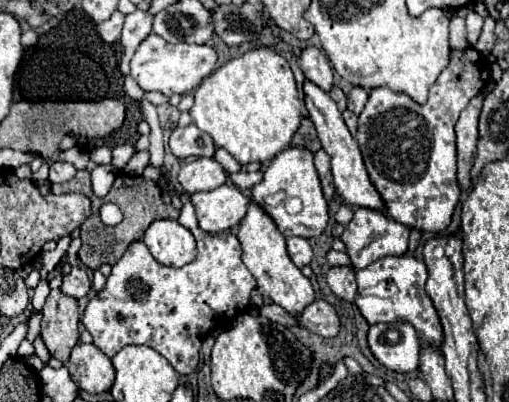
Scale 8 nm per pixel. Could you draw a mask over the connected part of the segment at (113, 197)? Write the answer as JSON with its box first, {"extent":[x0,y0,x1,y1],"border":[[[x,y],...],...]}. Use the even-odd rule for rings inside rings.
{"extent":[66,169,178,269],"border":[[[82,169],[78,171],[68,183],[66,183],[66,191],[70,193],[84,193],[92,199],[92,215],[84,221],[84,227],[80,227],[80,241],[82,241],[82,247],[78,251],[78,257],[80,261],[90,267],[90,269],[98,269],[102,263],[110,263],[114,265],[126,251],[126,247],[132,243],[132,241],[138,241],[142,239],[144,231],[150,227],[152,221],[156,219],[178,219],[178,211],[172,207],[172,205],[166,205],[162,201],[162,191],[158,187],[156,181],[152,179],[144,179],[144,177],[136,177],[136,175],[118,175],[116,183],[112,185],[112,189],[108,191],[106,197],[96,197],[92,193],[92,183],[90,183],[90,171]],[[102,203],[116,203],[124,215],[122,223],[114,225],[114,227],[108,227],[100,221],[98,217],[98,209]]]}

